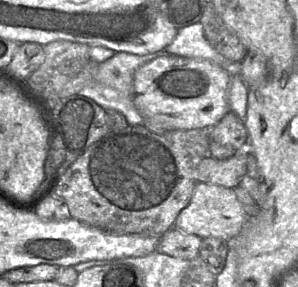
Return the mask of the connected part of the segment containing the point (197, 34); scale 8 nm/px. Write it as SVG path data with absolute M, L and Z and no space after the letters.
M200 23L178 29L177 35L165 52L174 56L210 60L225 69L231 77L241 76L241 63L230 61L218 53L205 38Z

